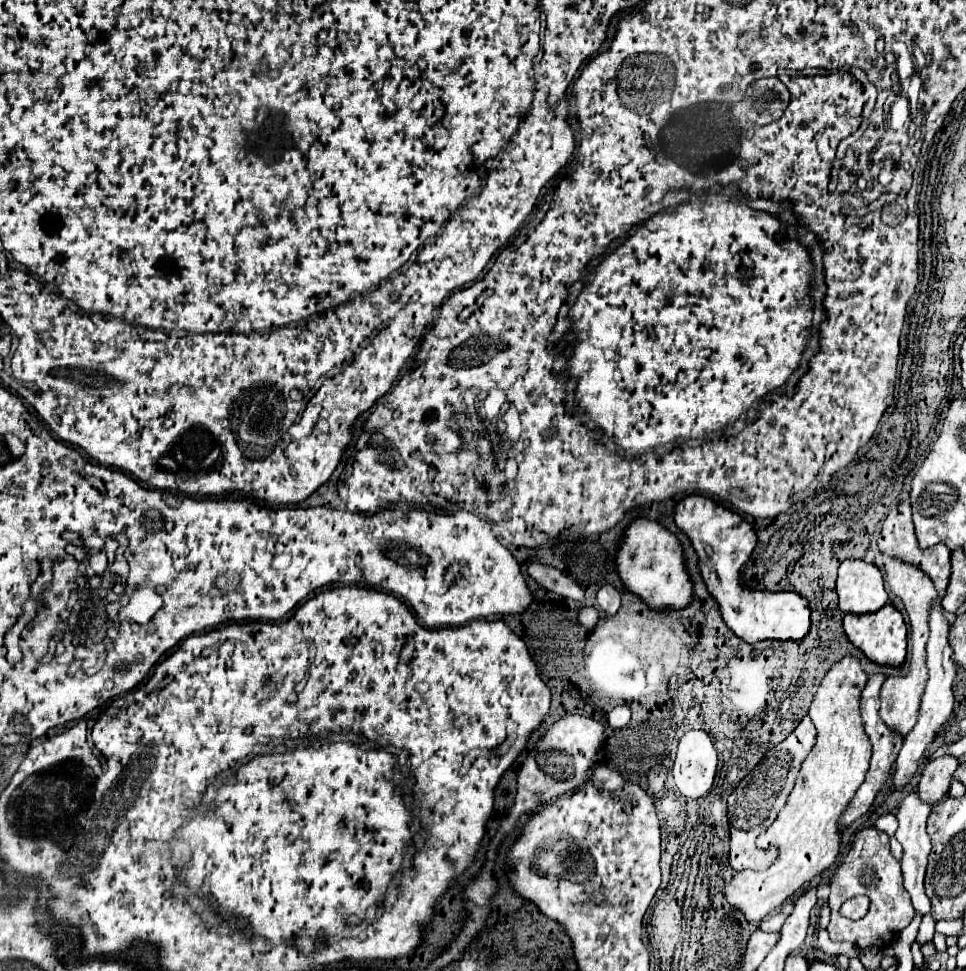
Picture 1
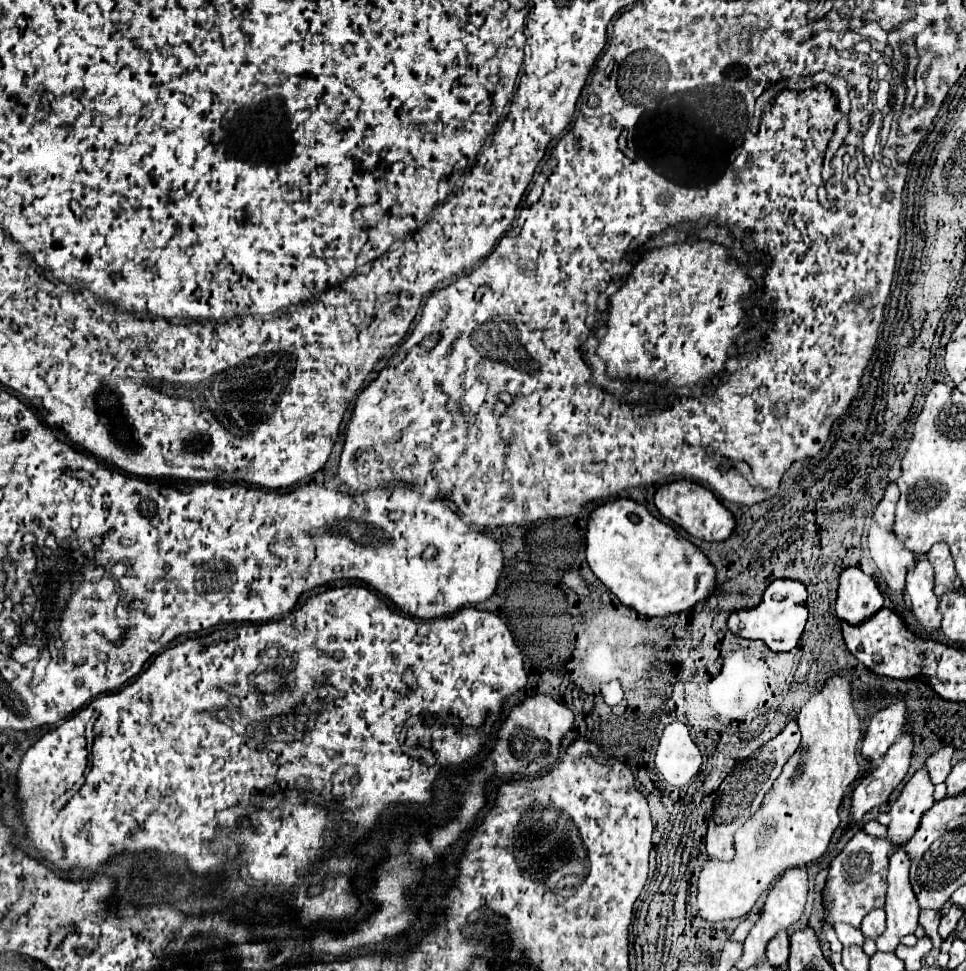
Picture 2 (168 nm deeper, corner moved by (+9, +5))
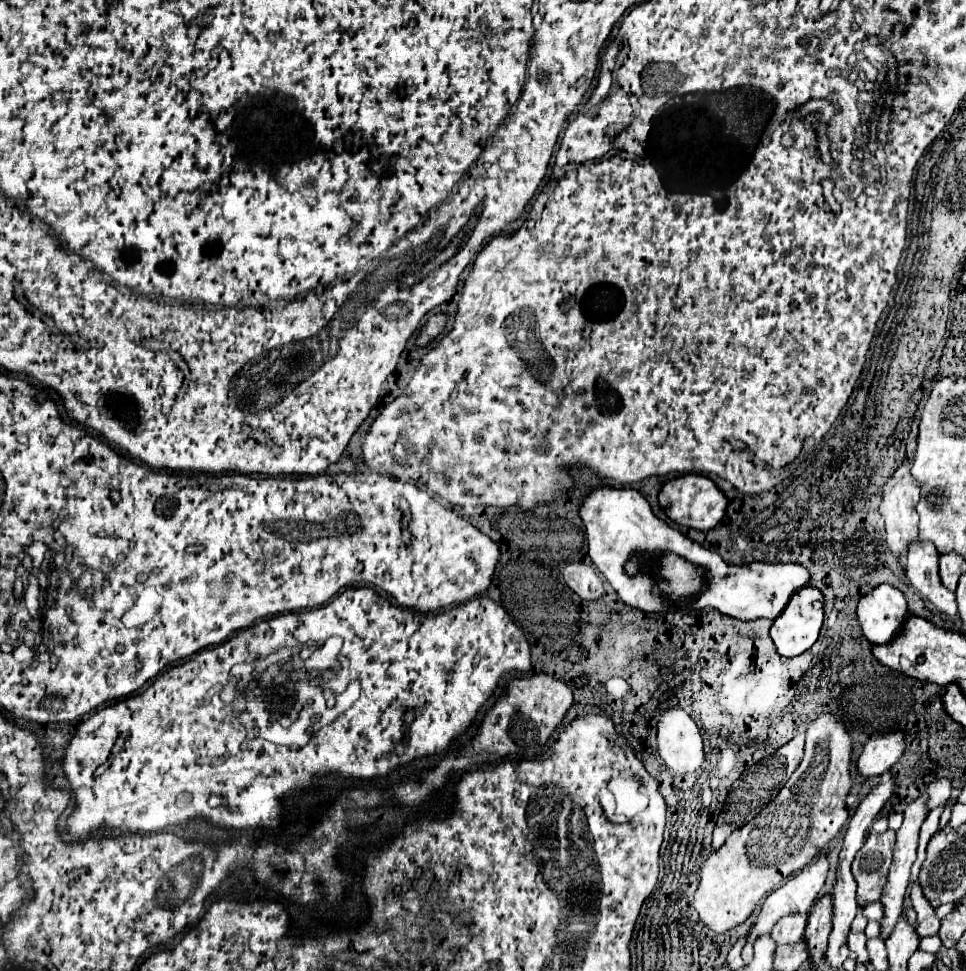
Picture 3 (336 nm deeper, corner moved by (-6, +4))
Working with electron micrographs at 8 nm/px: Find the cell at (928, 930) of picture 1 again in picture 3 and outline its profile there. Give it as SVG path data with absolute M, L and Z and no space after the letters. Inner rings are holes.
M932 935L932 937L922 937L920 939L920 949L922 951L932 951L932 953L938 953L938 949L942 947L942 941L938 935Z

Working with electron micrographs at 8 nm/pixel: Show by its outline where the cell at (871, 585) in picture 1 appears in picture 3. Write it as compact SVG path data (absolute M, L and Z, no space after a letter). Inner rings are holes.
M882 583L864 595L858 601L856 613L864 637L876 645L892 641L908 617L904 595L888 583Z

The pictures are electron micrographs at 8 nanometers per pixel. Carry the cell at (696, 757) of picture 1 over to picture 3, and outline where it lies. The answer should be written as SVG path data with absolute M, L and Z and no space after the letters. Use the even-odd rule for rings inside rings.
M668 709L658 719L658 751L666 767L694 775L704 763L704 745L696 723L682 709Z

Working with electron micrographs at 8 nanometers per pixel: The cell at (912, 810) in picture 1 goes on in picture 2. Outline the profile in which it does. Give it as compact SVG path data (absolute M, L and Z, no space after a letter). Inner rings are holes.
M897 846L893 856L889 858L887 886L889 886L885 894L887 928L875 940L875 944L877 950L881 952L895 952L901 938L915 932L919 916L919 904L909 884L909 856L905 854L903 846Z

